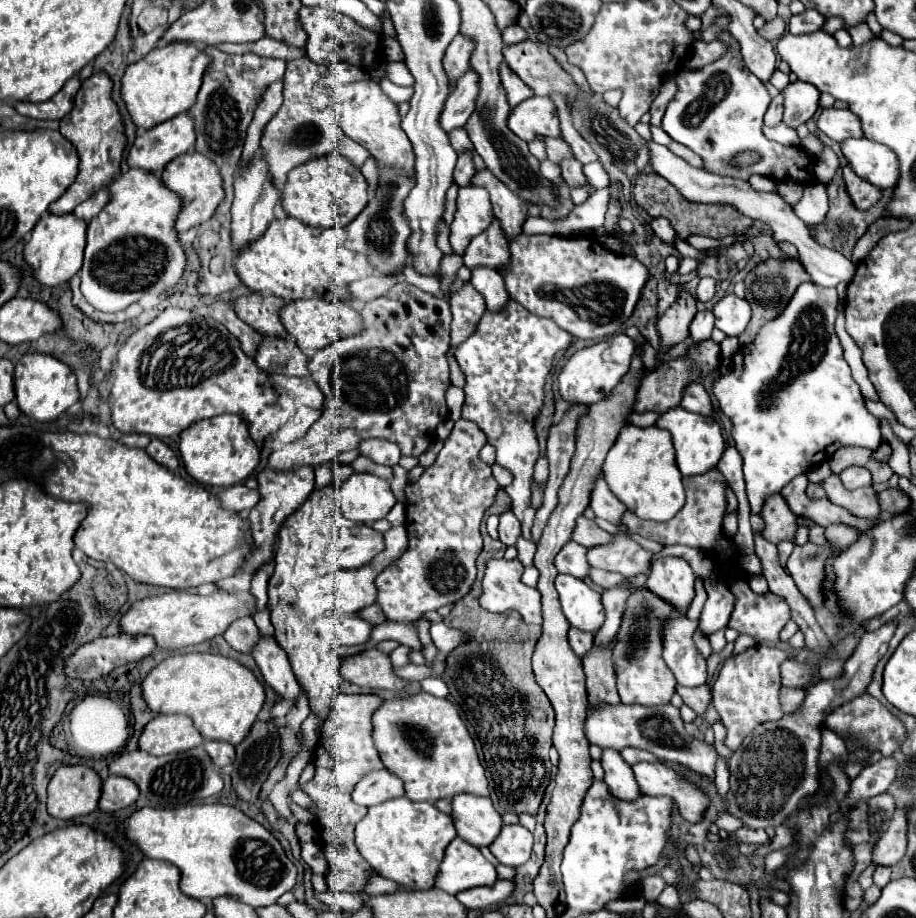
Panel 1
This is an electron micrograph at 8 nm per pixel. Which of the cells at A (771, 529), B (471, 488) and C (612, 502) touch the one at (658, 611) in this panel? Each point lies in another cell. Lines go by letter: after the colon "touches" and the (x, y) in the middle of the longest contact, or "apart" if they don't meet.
A: apart
B: apart
C: apart

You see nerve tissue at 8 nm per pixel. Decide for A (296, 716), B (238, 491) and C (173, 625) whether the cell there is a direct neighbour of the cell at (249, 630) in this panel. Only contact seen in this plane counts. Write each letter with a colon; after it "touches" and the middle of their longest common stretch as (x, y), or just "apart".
A: apart
B: apart
C: touches (233, 620)

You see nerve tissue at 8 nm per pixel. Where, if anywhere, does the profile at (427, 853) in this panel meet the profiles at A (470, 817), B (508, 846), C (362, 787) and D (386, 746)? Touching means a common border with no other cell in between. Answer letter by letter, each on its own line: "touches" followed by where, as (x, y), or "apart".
A: touches (453, 824)
B: apart
C: touches (385, 800)
D: touches (418, 801)

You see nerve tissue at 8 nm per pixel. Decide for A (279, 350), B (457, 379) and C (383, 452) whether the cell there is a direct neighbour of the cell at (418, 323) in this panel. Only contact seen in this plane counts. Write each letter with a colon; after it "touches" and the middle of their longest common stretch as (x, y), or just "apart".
A: touches (307, 368)
B: touches (448, 365)
C: touches (383, 439)

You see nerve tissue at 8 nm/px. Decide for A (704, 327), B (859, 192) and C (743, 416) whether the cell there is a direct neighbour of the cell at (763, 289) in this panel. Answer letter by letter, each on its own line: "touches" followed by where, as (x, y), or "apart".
A: apart
B: apart
C: touches (777, 316)

